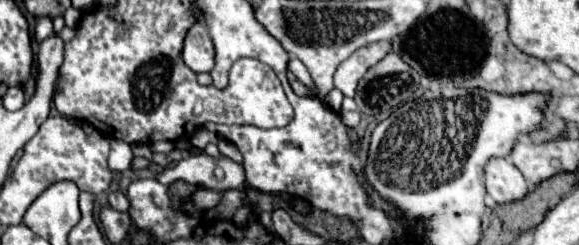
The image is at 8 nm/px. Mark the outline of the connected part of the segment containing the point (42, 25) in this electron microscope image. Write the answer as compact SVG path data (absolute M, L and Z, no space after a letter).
M41 16L37 20L37 28L35 28L35 34L37 34L37 40L45 40L49 34L53 32L53 20L49 16Z

